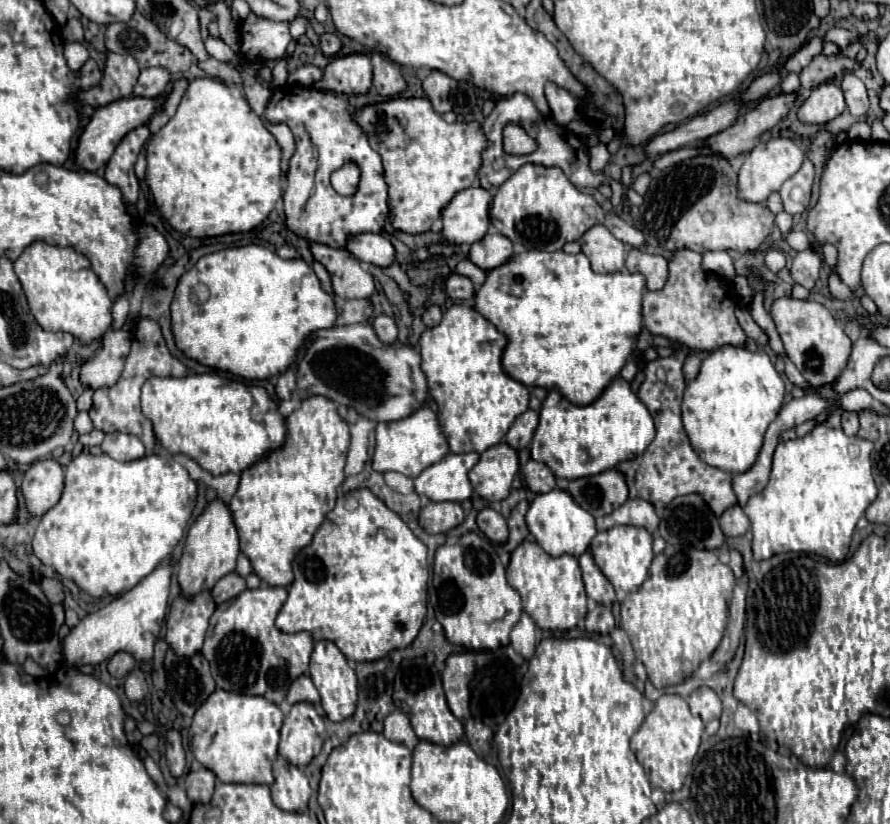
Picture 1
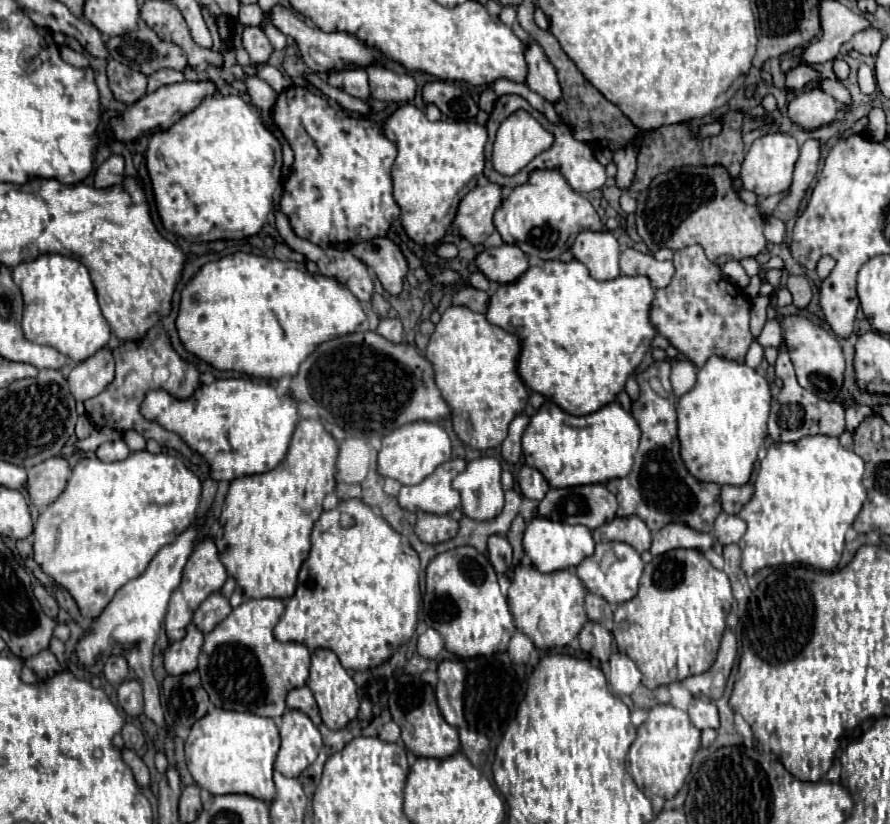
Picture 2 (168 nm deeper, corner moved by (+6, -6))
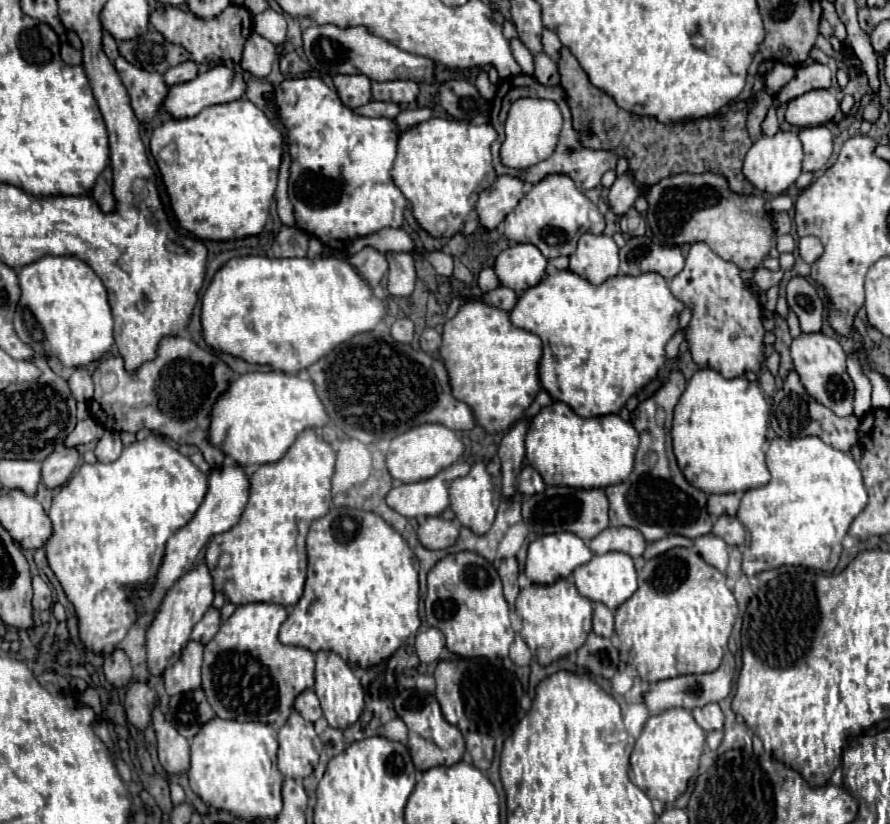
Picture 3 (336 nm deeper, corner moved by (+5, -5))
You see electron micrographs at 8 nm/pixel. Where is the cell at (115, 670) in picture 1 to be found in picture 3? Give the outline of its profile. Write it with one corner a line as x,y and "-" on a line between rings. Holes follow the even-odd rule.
114,650
112,654
108,654
104,658
104,676
106,680
116,686
116,688
122,688
130,682
132,678
132,666
130,666
130,658
124,654
124,650

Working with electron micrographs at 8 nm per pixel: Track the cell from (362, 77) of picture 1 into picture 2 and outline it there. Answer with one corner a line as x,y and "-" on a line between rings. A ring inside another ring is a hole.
343,69
343,71
331,71
329,73
329,85
339,87
347,91
349,95
357,99
367,99
369,97
369,83
367,83
367,73
365,69

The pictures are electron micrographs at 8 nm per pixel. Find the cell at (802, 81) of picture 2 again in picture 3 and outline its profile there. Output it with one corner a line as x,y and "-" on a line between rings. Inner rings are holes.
776,64
772,70
768,70
764,74
764,90
774,96
786,82
790,82
794,76
794,68
786,66
786,64

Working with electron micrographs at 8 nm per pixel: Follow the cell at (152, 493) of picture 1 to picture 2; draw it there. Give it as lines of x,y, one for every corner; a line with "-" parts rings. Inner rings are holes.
149,451
131,453
125,461
105,463
95,459
79,459
59,499
45,507
33,529
33,559
65,587
77,601
85,617
97,617
113,595
131,579
139,577
157,551
173,543
193,521
201,497
199,479
173,455
153,455

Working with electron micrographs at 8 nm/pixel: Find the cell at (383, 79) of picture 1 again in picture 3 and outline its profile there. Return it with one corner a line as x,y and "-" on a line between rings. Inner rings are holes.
392,80
382,84
372,84
372,98
382,102
396,102
396,104
412,104
418,98
418,84

